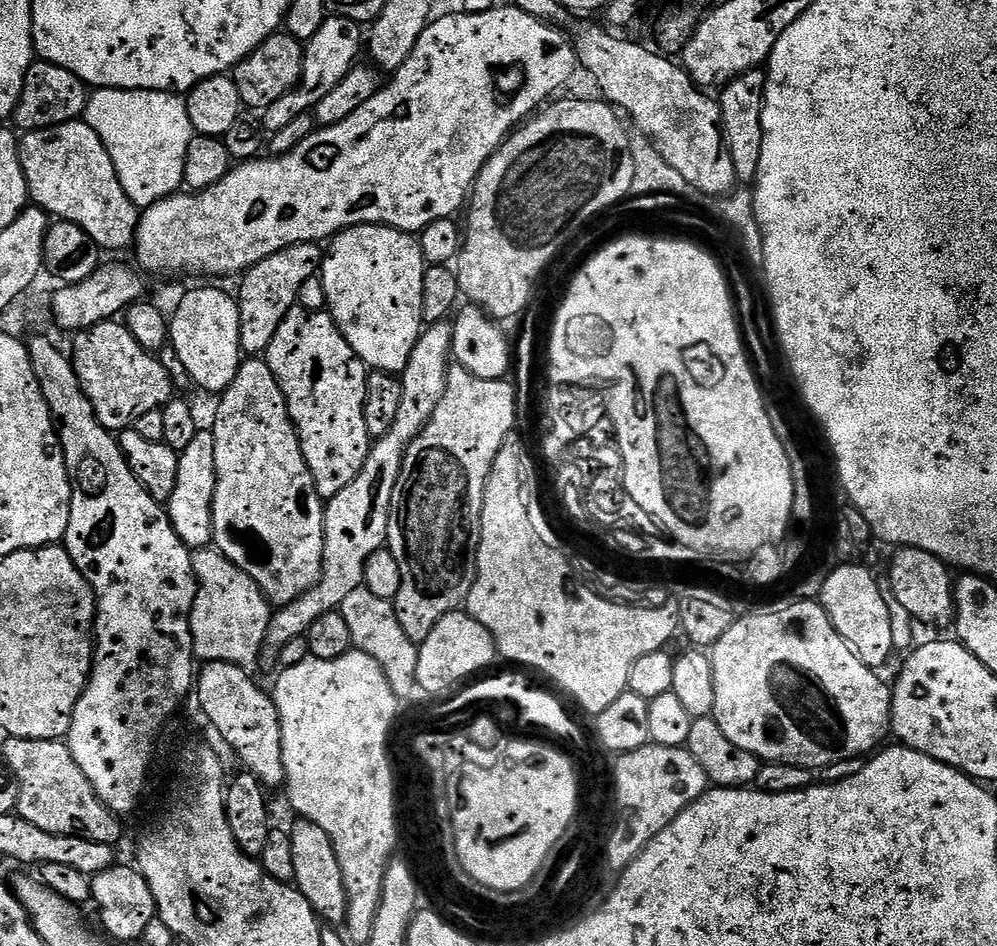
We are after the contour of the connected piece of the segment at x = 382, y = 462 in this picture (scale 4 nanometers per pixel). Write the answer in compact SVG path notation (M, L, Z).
M451 323L427 325L421 331L418 342L408 359L408 365L404 367L400 376L402 403L398 406L398 418L394 418L394 426L390 426L390 430L386 430L386 434L379 437L369 447L368 457L358 474L358 478L354 478L354 482L350 482L350 486L346 486L346 490L334 494L334 498L327 501L324 510L324 565L322 566L320 580L316 583L315 588L312 588L306 594L302 594L302 598L277 607L271 613L269 629L266 630L264 642L264 648L268 652L270 650L272 654L279 654L282 648L286 646L286 642L290 642L299 636L307 636L310 626L314 622L318 622L318 618L322 618L322 614L340 610L346 598L360 585L363 585L366 558L370 558L370 554L374 554L380 548L385 547L388 542L388 523L390 522L392 499L394 498L394 490L398 486L398 474L402 470L404 455L410 446L410 442L414 442L414 438L418 438L418 434L424 429L426 422L430 422L434 410L438 410L438 402L442 402L442 394L446 394L446 378L451 360Z

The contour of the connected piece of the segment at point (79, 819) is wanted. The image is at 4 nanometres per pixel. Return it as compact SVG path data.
M13 736L5 741L2 758L16 775L16 781L20 787L16 807L22 819L52 835L77 836L89 839L90 842L119 845L119 840L124 836L124 828L120 825L123 824L121 817L110 811L100 801L94 786L90 784L90 778L86 778L86 774L82 774L82 769L79 768L78 762L74 762L74 754L70 754L64 740L27 740Z

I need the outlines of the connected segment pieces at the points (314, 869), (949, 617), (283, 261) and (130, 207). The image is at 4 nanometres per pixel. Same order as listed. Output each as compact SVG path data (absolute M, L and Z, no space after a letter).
M297 819L296 825L290 828L292 845L294 846L294 884L310 902L321 921L332 926L340 926L348 919L348 898L342 866L338 866L338 854L334 854L334 846L322 830L322 826L314 826L314 822Z
M900 546L893 552L896 553L888 564L886 588L895 607L900 607L906 615L913 616L920 624L929 624L932 628L951 629L956 619L953 569L926 550Z
M319 243L295 244L286 250L278 250L278 254L270 254L270 258L258 262L243 273L241 280L244 281L240 284L240 296L238 295L241 353L247 354L252 358L267 353L270 342L274 342L274 334L278 334L278 326L282 326L286 314L290 314L290 310L297 307L300 291L302 290L302 282L306 282L306 278L315 276L321 271L325 255L325 249Z
M83 119L71 120L46 130L26 132L19 137L20 161L31 203L49 217L82 226L102 250L131 249L141 209L122 190L114 162L102 146L102 138Z

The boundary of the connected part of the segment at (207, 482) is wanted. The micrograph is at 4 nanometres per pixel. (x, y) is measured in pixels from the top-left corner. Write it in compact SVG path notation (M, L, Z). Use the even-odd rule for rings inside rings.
M201 430L194 434L190 446L179 453L178 483L174 494L166 502L166 511L178 538L189 550L207 549L212 539L212 503L216 489L216 467L214 466L214 434L210 430Z

